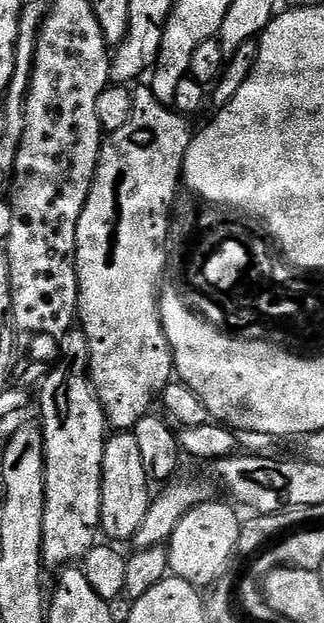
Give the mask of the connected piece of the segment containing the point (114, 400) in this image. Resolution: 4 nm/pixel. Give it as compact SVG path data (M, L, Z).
M151 87L135 89L132 92L132 113L130 122L122 126L122 130L111 133L103 141L100 149L100 161L96 167L96 173L90 186L90 194L86 198L86 206L82 210L82 218L78 218L78 234L76 235L76 281L78 282L78 302L76 310L78 313L78 328L88 339L88 378L92 382L92 389L96 391L96 397L100 399L100 405L104 411L104 419L109 425L113 424L116 430L132 430L136 423L144 416L153 411L152 396L159 397L164 387L170 383L174 376L172 367L172 351L170 342L164 333L164 327L160 321L160 279L164 276L164 263L168 256L160 247L168 236L168 220L172 216L173 205L177 203L176 191L182 188L182 173L184 171L184 155L190 146L194 135L194 128L188 124L181 113L173 110L169 105L158 102L158 98L152 96Z

